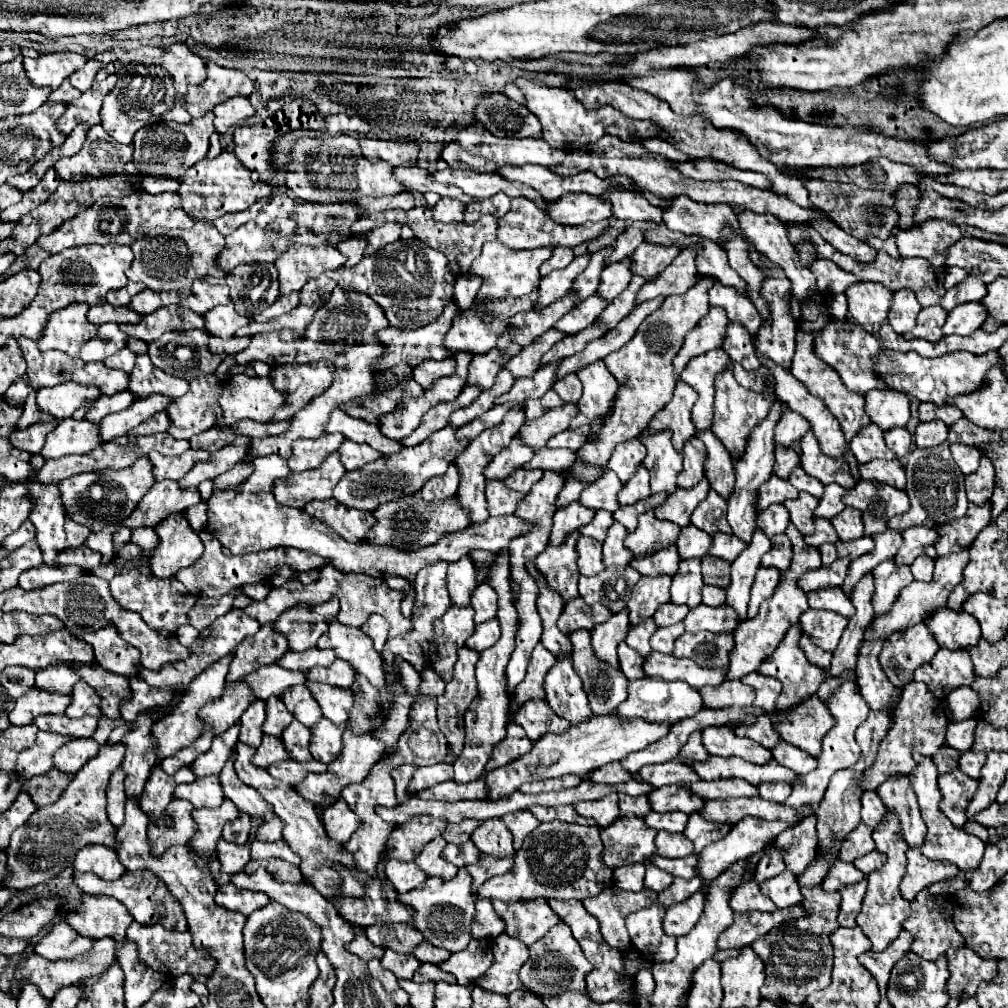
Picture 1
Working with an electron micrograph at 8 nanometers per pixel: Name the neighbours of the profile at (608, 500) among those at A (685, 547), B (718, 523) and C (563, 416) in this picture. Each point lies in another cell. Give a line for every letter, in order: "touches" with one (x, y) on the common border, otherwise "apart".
A: apart
B: apart
C: apart

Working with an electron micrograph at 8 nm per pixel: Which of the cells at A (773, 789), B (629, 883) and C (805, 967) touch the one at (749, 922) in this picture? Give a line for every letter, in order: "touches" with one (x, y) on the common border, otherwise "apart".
A: apart
B: apart
C: touches (782, 923)

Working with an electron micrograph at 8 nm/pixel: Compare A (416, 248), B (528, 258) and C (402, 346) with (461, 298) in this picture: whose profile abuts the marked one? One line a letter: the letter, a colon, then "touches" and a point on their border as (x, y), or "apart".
A: touches (452, 289)
B: touches (480, 283)
C: touches (456, 304)

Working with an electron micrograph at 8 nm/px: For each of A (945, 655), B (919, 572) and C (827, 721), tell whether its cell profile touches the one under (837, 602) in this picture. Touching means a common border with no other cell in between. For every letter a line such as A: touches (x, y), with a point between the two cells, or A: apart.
A: apart
B: apart
C: apart

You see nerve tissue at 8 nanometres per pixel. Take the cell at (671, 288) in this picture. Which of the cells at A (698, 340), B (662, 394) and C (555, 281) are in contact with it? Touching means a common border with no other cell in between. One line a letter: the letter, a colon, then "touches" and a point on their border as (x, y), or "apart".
A: apart
B: touches (684, 292)
C: apart

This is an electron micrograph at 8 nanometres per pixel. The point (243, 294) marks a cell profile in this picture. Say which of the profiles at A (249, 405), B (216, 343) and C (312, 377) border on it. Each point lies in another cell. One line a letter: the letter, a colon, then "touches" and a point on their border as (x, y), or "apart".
A: apart
B: apart
C: apart

